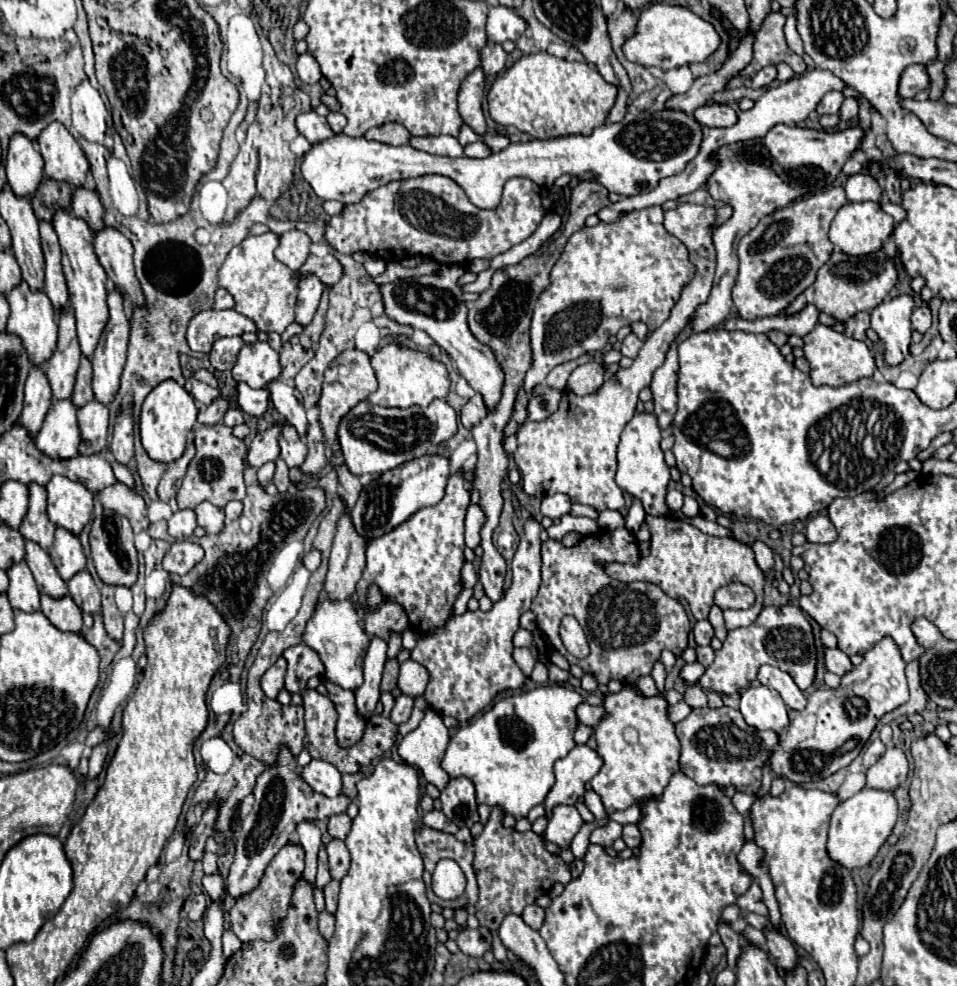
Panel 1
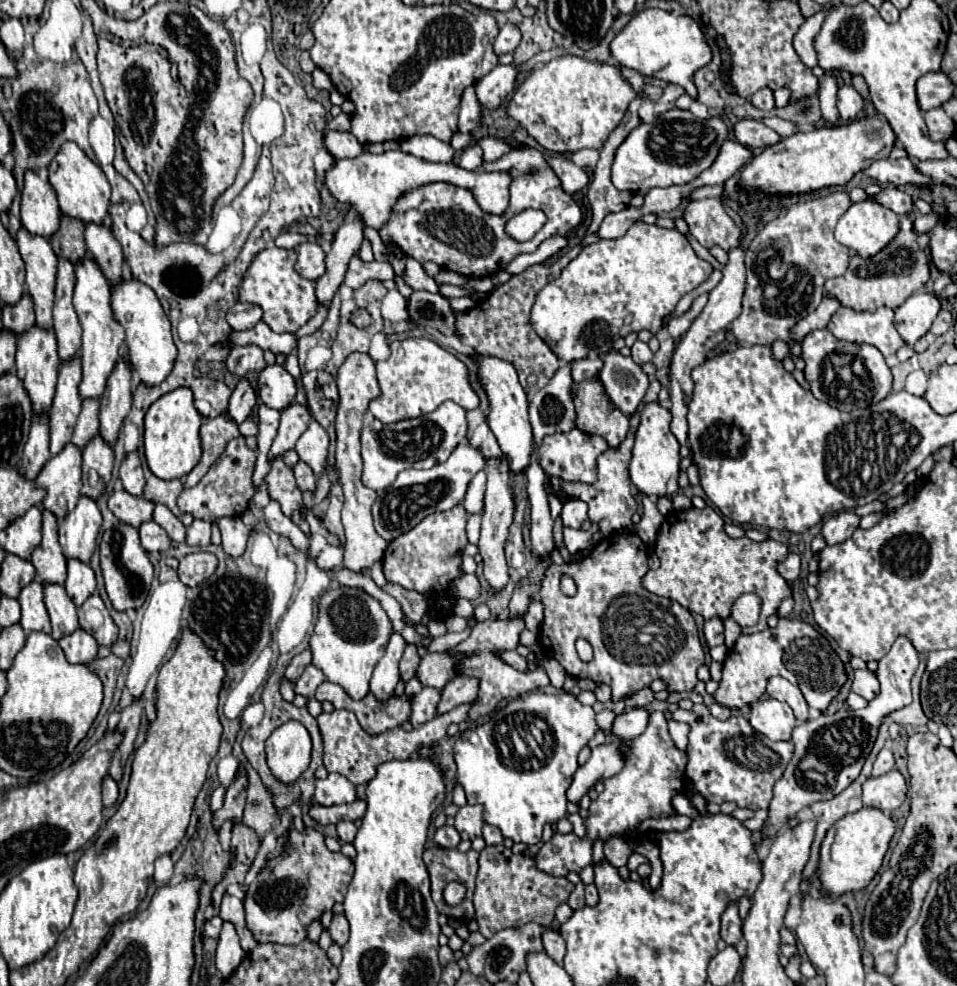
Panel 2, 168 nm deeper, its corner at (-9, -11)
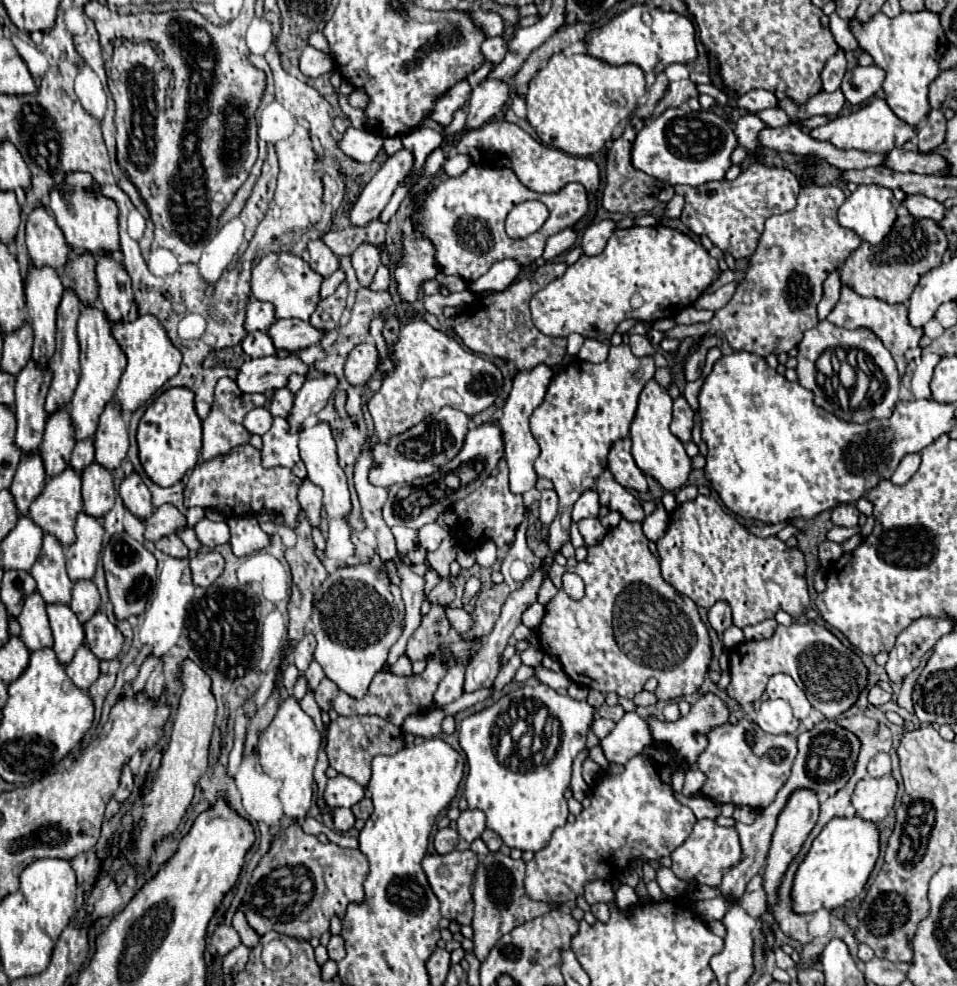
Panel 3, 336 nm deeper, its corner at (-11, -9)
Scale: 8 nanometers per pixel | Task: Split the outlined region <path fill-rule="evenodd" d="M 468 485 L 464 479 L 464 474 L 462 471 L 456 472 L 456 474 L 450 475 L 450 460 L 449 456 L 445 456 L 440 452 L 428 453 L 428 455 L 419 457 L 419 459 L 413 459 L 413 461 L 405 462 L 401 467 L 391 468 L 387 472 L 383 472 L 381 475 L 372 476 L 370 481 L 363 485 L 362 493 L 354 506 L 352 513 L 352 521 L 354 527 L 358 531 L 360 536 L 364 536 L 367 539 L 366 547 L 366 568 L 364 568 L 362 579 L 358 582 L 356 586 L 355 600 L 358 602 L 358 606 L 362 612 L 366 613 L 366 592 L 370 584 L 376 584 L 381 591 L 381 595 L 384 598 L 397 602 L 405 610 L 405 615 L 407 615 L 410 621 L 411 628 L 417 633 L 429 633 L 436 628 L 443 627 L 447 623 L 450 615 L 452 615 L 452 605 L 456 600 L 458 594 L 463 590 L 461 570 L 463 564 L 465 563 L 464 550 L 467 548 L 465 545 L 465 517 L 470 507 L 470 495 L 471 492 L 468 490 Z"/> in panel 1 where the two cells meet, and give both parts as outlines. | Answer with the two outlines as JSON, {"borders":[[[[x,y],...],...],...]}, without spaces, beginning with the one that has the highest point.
{"borders":[[[[440,452],[428,453],[419,459],[405,462],[401,467],[372,476],[370,481],[363,485],[362,493],[351,511],[358,534],[364,536],[367,541],[379,538],[400,526],[420,508],[435,506],[444,498],[450,476],[449,456]]],[[[462,471],[452,474],[445,488],[445,495],[435,506],[420,508],[408,520],[386,532],[379,538],[367,541],[366,568],[362,579],[356,586],[355,600],[362,612],[366,613],[366,592],[370,584],[376,584],[384,598],[397,602],[405,610],[411,628],[417,633],[429,633],[443,627],[452,615],[452,605],[458,594],[463,590],[461,570],[465,563],[465,517],[470,507],[468,485]]]]}

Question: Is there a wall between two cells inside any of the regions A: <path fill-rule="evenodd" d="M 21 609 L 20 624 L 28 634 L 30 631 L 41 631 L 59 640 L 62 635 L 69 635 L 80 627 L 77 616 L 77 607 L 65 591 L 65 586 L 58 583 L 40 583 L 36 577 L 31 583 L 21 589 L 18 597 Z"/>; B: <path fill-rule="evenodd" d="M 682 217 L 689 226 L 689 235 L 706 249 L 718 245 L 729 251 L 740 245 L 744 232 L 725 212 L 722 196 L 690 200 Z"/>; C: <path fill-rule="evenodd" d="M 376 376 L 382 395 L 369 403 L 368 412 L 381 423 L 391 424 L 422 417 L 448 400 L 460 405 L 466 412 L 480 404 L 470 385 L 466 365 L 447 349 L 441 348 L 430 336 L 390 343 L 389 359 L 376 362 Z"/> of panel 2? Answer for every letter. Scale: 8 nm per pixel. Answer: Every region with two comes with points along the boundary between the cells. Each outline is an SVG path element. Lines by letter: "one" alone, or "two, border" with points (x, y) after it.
A: two, border (44, 584), (43, 601), (51, 626), (50, 634)
B: one
C: one

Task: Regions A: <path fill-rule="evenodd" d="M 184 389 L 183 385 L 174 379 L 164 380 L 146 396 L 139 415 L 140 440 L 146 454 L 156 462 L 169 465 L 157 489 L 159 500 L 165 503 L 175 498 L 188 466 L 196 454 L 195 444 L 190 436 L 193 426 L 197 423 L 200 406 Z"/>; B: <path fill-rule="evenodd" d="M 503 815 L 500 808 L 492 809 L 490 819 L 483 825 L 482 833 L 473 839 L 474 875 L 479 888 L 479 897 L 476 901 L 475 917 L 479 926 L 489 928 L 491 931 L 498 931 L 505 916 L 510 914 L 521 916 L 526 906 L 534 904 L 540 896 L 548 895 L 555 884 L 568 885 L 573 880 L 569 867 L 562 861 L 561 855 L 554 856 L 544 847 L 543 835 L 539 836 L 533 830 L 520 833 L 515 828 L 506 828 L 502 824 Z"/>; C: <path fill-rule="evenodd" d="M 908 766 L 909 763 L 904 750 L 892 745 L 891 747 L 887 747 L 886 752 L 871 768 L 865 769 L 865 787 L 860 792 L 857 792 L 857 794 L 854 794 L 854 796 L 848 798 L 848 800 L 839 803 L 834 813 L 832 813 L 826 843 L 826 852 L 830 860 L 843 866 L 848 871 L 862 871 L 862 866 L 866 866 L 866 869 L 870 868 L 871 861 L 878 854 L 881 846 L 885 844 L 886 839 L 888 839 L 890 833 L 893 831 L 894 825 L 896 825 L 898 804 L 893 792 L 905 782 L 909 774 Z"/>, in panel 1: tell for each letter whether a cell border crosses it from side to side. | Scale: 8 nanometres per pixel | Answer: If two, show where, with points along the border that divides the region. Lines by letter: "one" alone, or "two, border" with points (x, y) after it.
A: two, border (190, 437), (187, 440), (183, 453), (168, 464)
B: one
C: two, border (865, 787), (879, 789), (892, 792)

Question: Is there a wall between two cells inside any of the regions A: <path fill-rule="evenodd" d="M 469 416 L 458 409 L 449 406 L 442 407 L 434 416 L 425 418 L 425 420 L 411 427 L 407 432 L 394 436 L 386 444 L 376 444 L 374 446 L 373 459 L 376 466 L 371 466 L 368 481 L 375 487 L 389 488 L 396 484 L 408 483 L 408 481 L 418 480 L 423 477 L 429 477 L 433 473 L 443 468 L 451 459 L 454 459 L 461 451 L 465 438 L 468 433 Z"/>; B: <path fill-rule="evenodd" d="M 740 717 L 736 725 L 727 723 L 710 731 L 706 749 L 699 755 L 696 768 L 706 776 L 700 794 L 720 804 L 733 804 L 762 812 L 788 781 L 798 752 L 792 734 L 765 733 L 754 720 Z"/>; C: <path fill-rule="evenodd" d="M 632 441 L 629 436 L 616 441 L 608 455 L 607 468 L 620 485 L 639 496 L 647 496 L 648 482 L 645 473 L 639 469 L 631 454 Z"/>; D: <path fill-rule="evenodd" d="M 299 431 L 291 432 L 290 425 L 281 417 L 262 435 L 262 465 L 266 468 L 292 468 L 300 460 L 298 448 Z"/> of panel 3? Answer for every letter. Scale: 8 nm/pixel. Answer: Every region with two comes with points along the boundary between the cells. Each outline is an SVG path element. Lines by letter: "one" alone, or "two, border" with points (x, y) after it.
A: one
B: one
C: one
D: one

